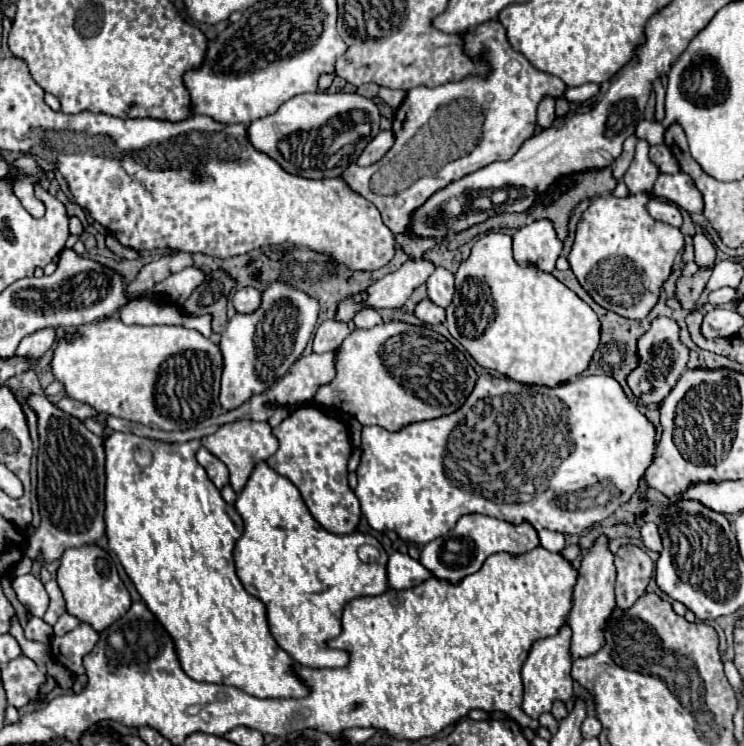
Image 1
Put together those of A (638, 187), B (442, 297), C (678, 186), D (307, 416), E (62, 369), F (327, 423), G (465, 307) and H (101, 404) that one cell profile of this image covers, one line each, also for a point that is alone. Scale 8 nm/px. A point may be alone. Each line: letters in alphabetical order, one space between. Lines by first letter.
A
B
C
D F
E H
G

